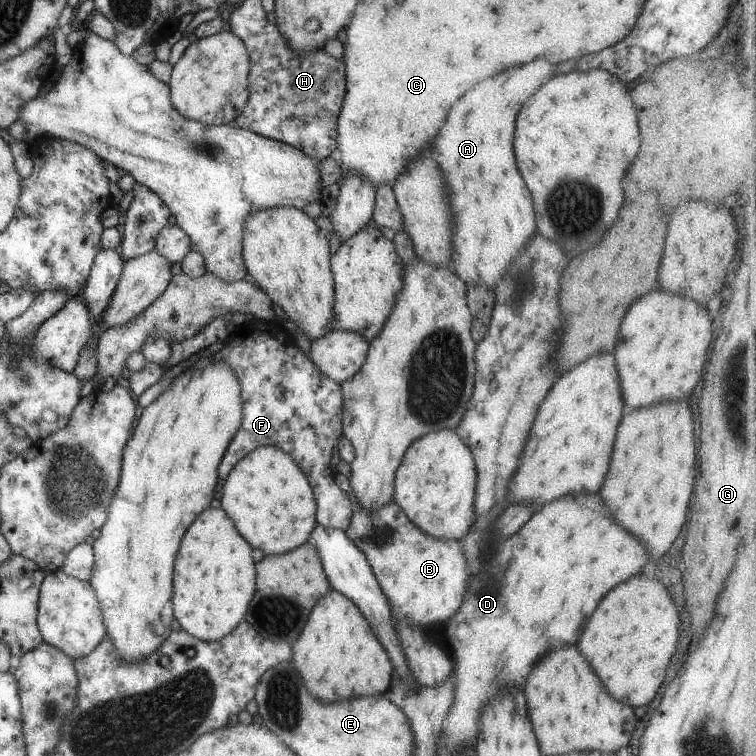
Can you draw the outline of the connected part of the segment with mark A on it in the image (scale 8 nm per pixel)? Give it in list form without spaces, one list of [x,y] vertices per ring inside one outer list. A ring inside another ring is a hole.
[[[539,58],[539,60],[530,60],[528,63],[507,68],[499,74],[494,74],[491,78],[485,78],[481,82],[477,82],[471,90],[467,90],[467,94],[463,94],[457,102],[453,102],[453,106],[449,108],[449,114],[447,118],[443,120],[443,126],[439,128],[435,140],[433,140],[433,160],[437,162],[445,182],[447,182],[447,196],[449,196],[449,204],[451,204],[451,212],[455,214],[453,216],[453,224],[451,224],[451,271],[465,284],[465,286],[481,286],[487,287],[489,290],[493,290],[496,280],[500,278],[502,272],[508,267],[508,264],[512,261],[513,257],[517,256],[521,247],[525,244],[525,241],[529,241],[536,230],[534,210],[531,204],[531,193],[526,187],[525,181],[522,179],[518,168],[516,167],[515,155],[513,152],[513,137],[514,137],[514,122],[516,121],[516,114],[519,112],[523,101],[533,94],[544,82],[547,82],[553,75],[554,65],[545,58]]]

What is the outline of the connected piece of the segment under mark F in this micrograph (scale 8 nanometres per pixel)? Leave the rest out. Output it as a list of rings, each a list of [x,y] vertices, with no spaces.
[[[253,319],[239,325],[211,360],[229,366],[239,382],[241,398],[241,421],[221,458],[217,470],[219,478],[224,481],[233,466],[255,448],[275,446],[289,454],[307,478],[316,504],[316,524],[344,531],[349,526],[353,510],[348,494],[335,485],[329,467],[333,446],[342,435],[340,384],[326,378],[310,358],[289,342],[279,322]]]

